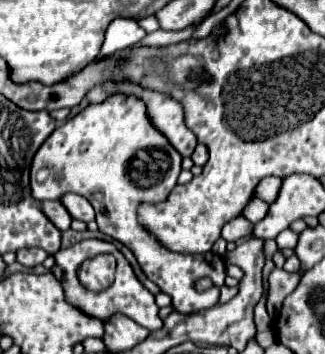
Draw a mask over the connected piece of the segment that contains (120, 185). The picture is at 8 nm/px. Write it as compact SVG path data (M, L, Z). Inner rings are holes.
M114 93L114 95L106 97L102 103L88 105L76 117L68 119L62 127L56 127L52 131L52 135L42 143L40 151L34 155L32 173L30 173L30 187L32 187L32 197L38 201L44 201L44 199L56 201L56 199L60 199L60 195L64 195L68 191L86 197L96 211L98 229L104 235L118 239L120 243L124 243L134 253L134 257L136 257L138 265L142 267L142 271L146 273L146 277L150 281L154 281L162 293L172 297L172 307L176 311L192 313L192 311L208 309L208 307L218 303L220 287L224 285L224 277L226 277L223 258L214 253L217 257L212 262L208 262L206 255L172 253L172 251L164 249L156 239L152 239L152 235L148 235L148 231L138 223L138 205L144 201L146 203L164 201L176 185L176 179L182 171L180 165L182 165L182 155L152 125L152 121L148 119L146 103L136 95ZM44 169L46 169L46 177L38 181L38 173ZM200 277L208 277L214 287L210 287L206 291L196 291L196 281Z

